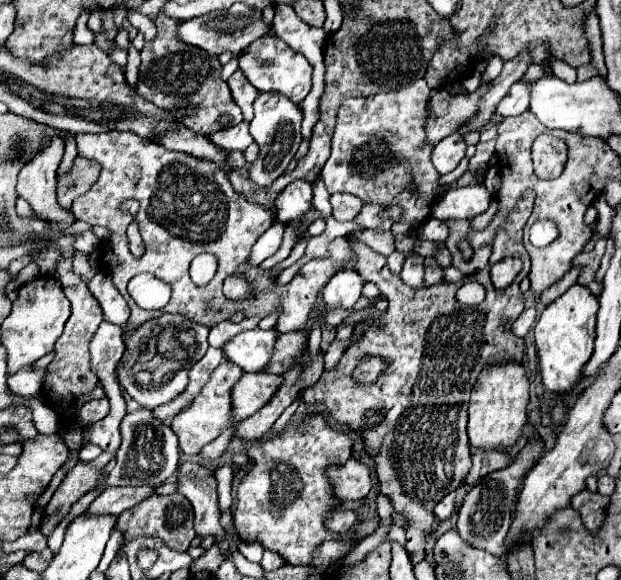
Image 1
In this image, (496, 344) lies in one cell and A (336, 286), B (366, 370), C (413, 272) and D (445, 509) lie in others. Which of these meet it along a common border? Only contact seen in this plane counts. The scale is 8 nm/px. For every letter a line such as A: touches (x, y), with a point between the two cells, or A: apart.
A: touches (358, 273)
B: touches (359, 362)
C: touches (408, 284)
D: touches (437, 502)

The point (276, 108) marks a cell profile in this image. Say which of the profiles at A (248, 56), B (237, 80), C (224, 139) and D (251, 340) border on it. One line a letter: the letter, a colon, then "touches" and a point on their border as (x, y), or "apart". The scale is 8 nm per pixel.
A: touches (280, 95)
B: touches (253, 107)
C: touches (251, 134)
D: apart

